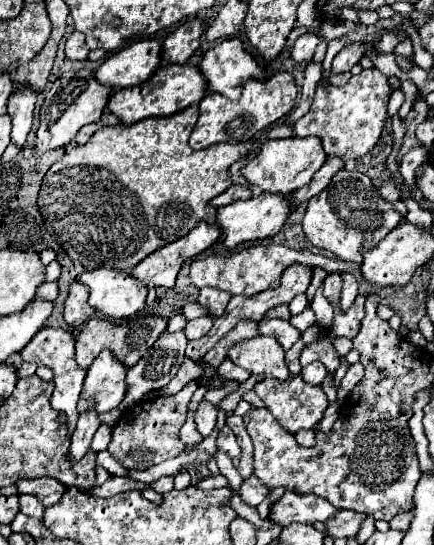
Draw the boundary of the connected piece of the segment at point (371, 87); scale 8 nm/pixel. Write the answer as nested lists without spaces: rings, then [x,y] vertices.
[[[363,70],[359,76],[351,76],[351,80],[343,88],[329,86],[327,90],[323,90],[323,86],[319,84],[309,114],[305,114],[295,124],[295,134],[299,138],[321,138],[323,148],[329,156],[345,156],[345,162],[359,160],[369,154],[381,138],[385,120],[389,118],[387,102],[391,90],[393,88],[389,82],[385,82],[385,76],[373,74],[373,70]]]

